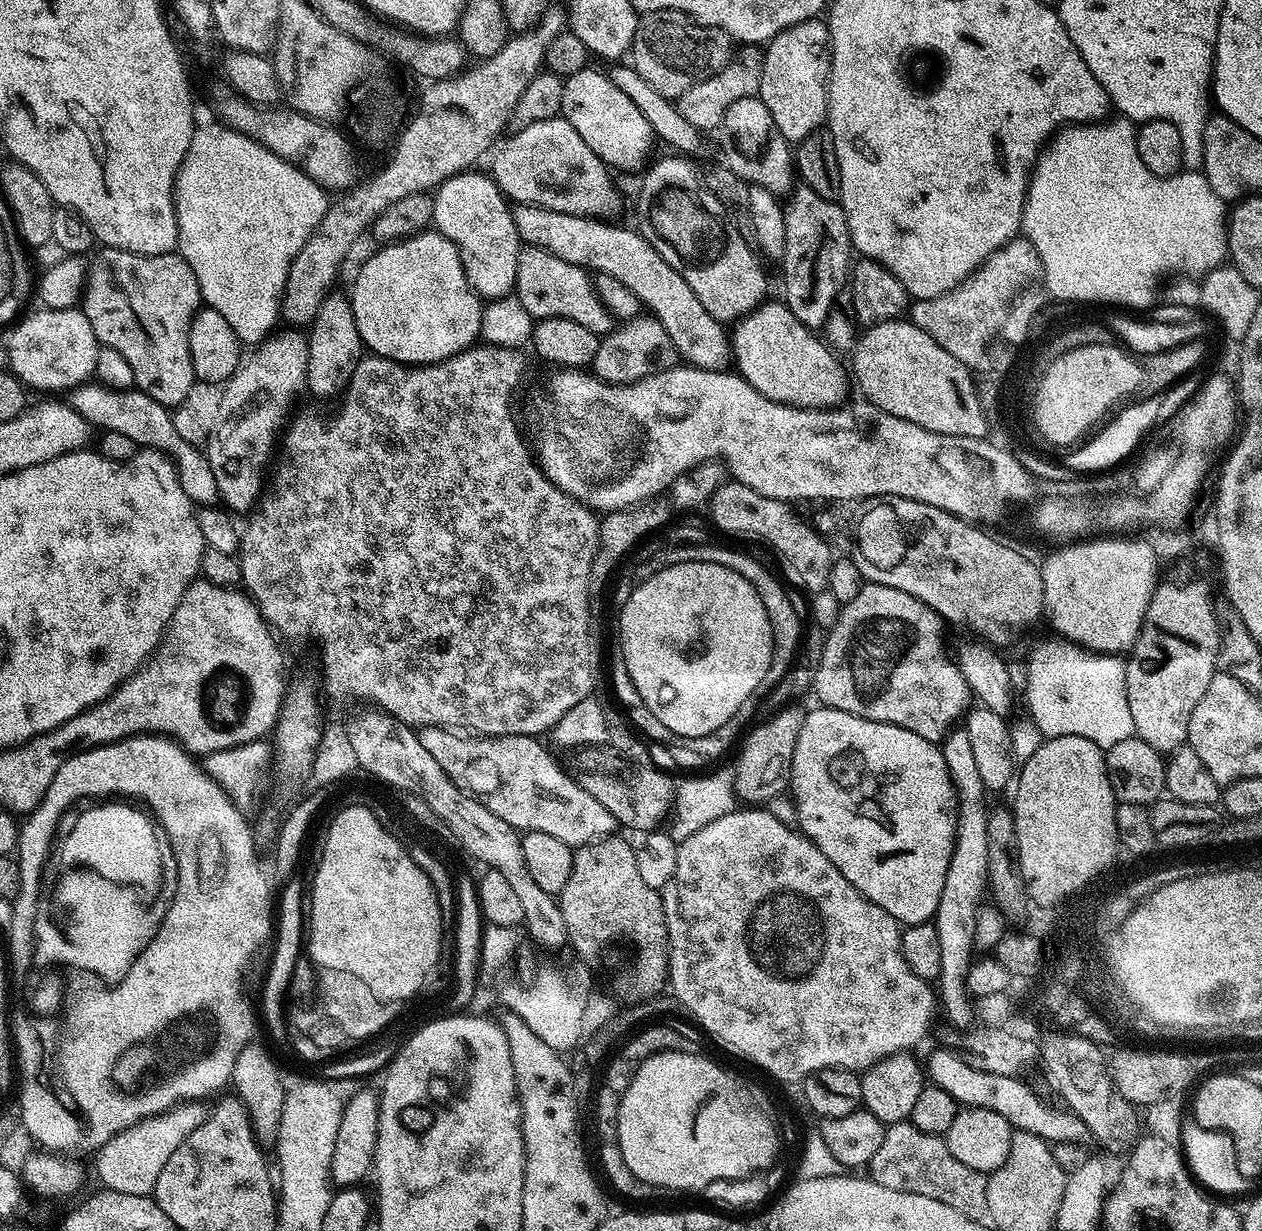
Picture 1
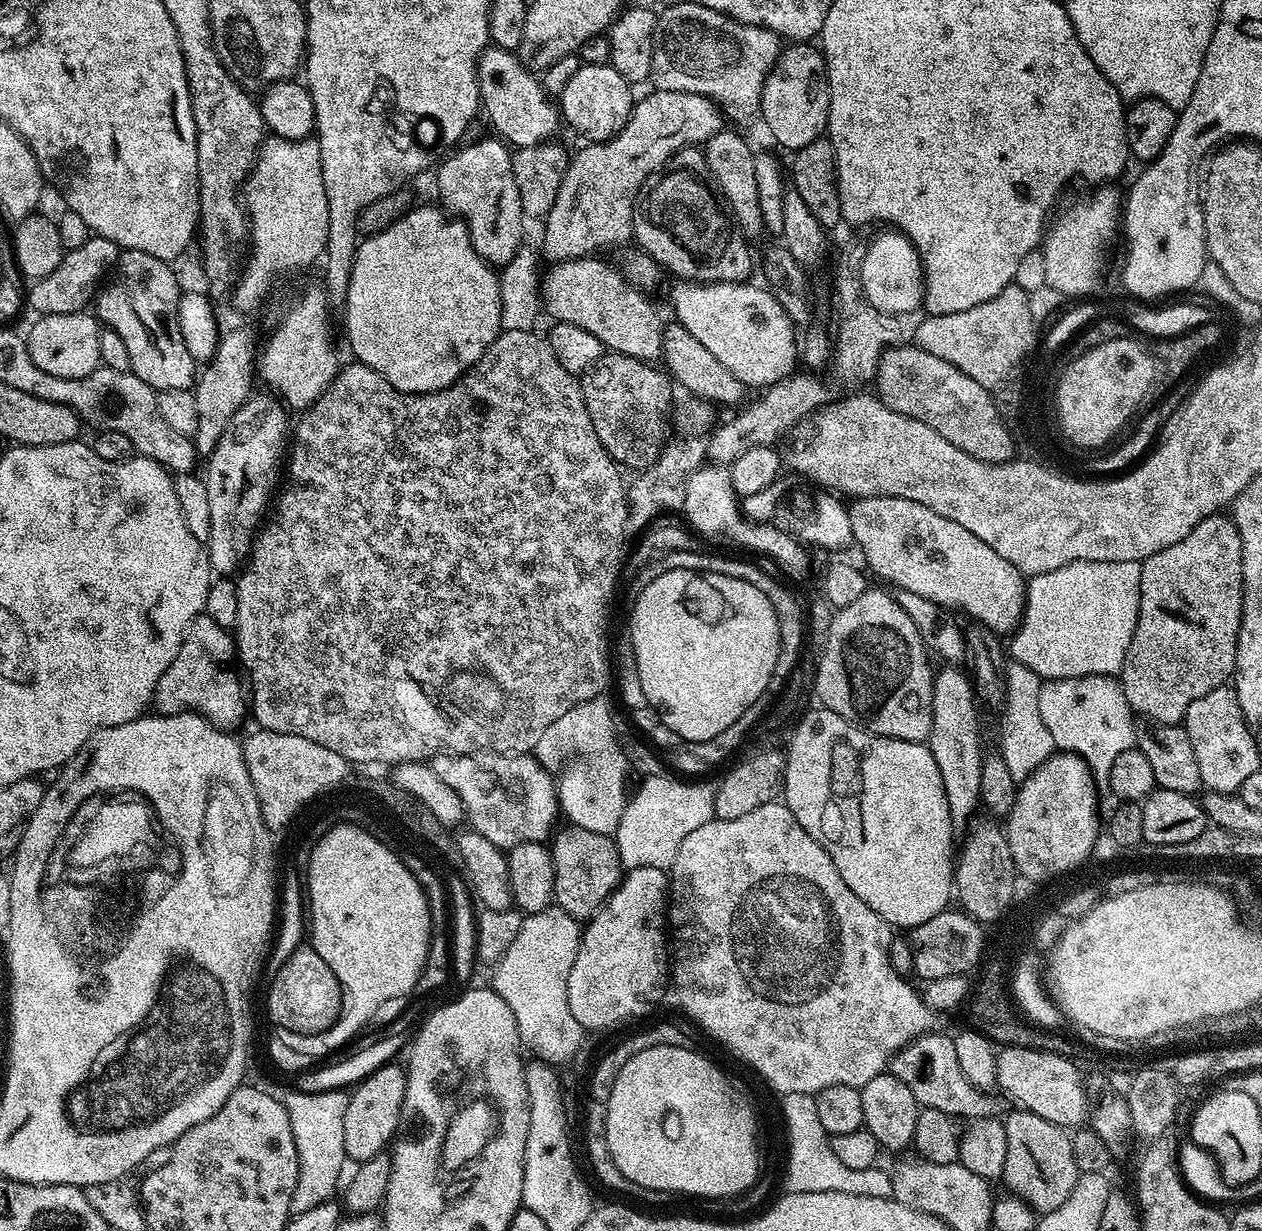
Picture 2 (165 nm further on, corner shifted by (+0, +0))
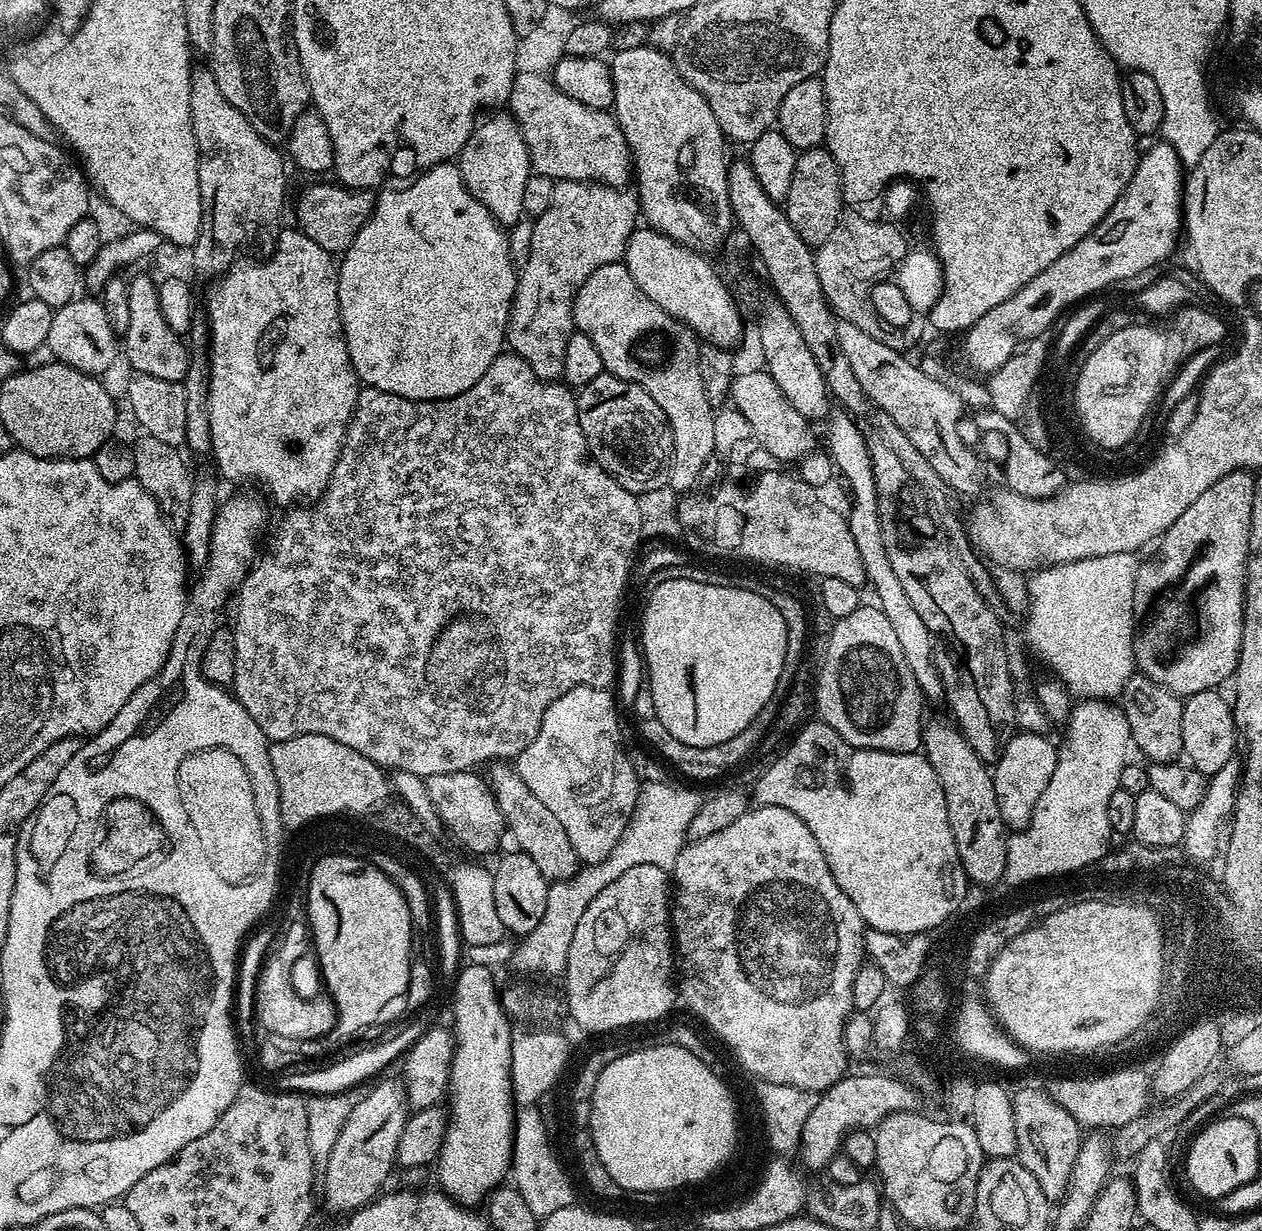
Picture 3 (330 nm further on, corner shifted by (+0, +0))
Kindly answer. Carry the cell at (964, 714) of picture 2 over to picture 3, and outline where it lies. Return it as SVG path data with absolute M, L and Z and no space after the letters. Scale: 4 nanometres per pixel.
M843 410L833 411L827 417L827 424L826 451L832 458L835 471L840 476L844 475L844 480L848 483L849 490L852 491L852 505L849 506L848 512L846 511L846 519L850 526L850 534L854 534L854 546L858 546L867 581L870 583L870 588L872 584L873 590L876 591L875 603L889 619L890 626L902 646L902 654L906 657L906 666L910 666L910 674L914 674L914 682L918 682L925 701L943 701L945 699L944 683L935 658L938 651L937 641L932 631L926 626L926 622L922 622L918 610L914 610L910 598L906 598L906 590L902 590L902 582L898 582L890 566L890 558L886 554L884 531L880 528L880 496L874 482L874 466L870 458L865 429L860 429L854 417Z

